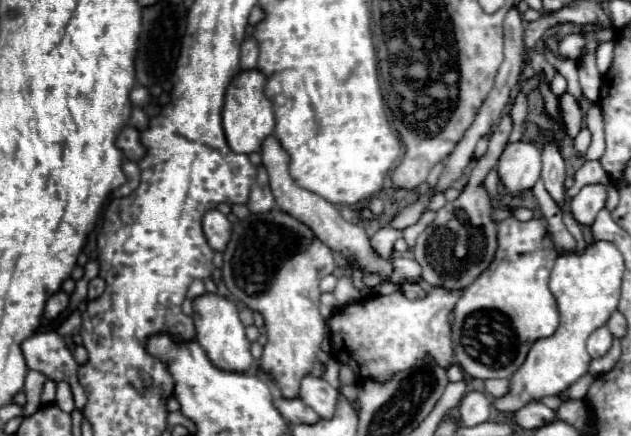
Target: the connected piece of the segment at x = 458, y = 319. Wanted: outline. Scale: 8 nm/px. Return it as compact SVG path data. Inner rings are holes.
M515 217L503 219L499 223L499 247L495 261L475 279L461 295L453 307L453 349L457 365L477 379L497 379L511 377L525 361L527 351L537 339L549 337L559 325L559 311L555 297L549 291L549 275L555 265L557 253L553 241L547 233L547 227L539 219L519 221Z

